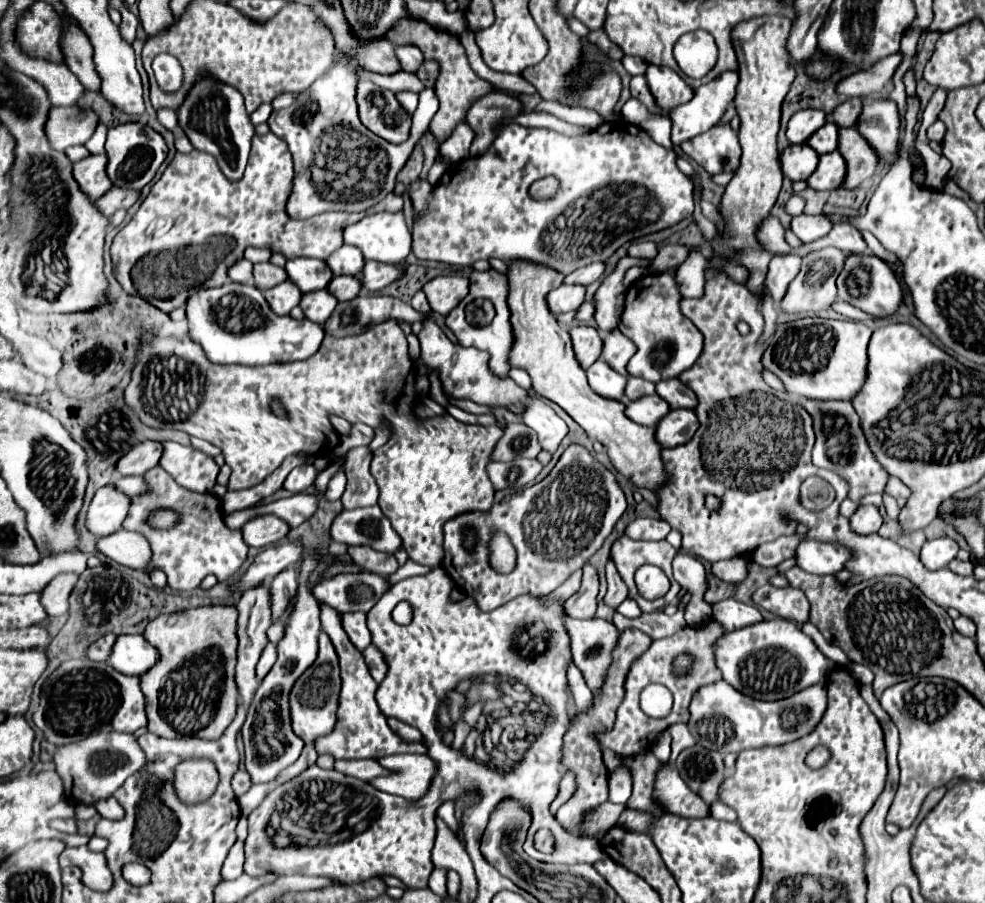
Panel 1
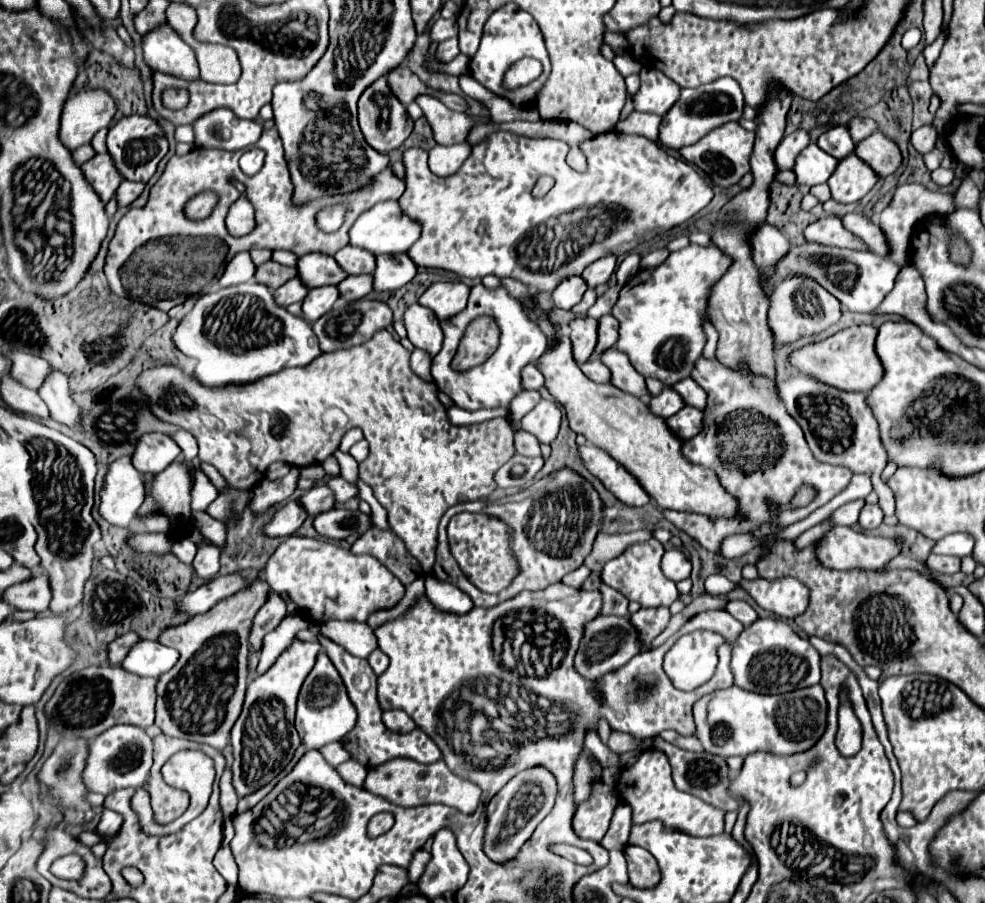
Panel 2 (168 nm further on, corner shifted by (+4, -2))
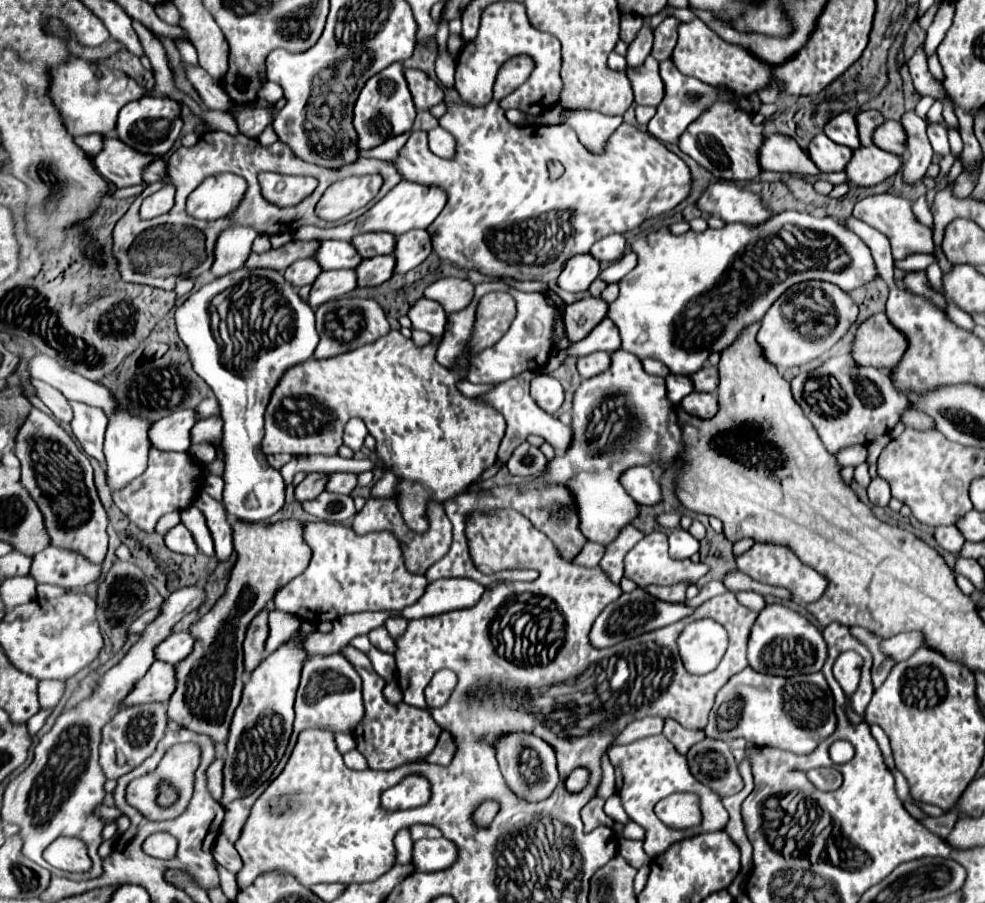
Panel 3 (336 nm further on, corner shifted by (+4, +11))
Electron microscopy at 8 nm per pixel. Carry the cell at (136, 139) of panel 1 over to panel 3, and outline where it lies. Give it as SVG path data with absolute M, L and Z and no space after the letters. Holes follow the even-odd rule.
M144 95L142 99L126 103L120 109L116 123L116 133L122 143L134 147L144 155L154 155L154 157L162 157L174 145L174 141L180 137L180 129L182 129L182 121L180 121L178 101L158 95Z

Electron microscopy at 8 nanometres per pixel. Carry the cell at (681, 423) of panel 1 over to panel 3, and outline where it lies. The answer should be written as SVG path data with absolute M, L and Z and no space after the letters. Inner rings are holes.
M692 391L680 401L680 407L690 415L698 415L700 419L712 419L718 413L718 399L710 393Z

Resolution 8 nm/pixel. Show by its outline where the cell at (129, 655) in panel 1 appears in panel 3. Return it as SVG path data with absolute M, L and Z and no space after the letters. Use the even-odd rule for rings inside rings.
M172 633L156 647L154 655L158 661L176 665L192 651L192 645L194 645L194 637L190 633Z

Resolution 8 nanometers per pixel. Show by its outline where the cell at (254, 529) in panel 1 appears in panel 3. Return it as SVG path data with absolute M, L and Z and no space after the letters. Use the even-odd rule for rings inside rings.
M308 473L306 479L296 485L296 501L298 503L304 503L304 501L310 501L314 497L318 497L322 491L324 491L324 485L326 485L326 475L322 473Z

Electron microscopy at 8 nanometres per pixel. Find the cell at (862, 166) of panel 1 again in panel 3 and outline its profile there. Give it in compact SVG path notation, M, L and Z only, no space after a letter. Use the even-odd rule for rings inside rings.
M884 121L878 131L874 131L874 145L894 153L902 155L906 151L906 133L898 121Z

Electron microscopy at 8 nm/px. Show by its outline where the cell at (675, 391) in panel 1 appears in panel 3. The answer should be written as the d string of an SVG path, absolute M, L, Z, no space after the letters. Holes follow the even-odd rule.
M704 365L700 371L696 371L694 375L690 375L692 383L694 383L694 391L706 391L712 393L718 385L718 369L712 365Z

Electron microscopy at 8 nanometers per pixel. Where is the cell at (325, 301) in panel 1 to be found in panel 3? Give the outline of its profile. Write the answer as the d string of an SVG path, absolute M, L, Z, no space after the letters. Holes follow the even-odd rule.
M354 269L322 271L322 275L318 275L318 279L312 285L308 303L310 303L312 309L316 309L330 299L338 299L338 297L350 293L354 287L356 287Z

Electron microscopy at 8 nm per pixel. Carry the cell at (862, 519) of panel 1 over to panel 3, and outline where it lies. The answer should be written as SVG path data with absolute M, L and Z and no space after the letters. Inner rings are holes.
M876 477L872 479L872 483L868 485L868 499L872 505L880 505L880 507L886 507L888 501L890 501L890 487L884 479Z

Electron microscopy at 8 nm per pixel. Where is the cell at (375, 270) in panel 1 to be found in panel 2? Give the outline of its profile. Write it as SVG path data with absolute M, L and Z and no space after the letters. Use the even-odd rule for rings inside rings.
M402 252L398 256L378 256L376 258L376 270L374 270L374 290L388 292L402 288L416 276L416 264L412 258Z

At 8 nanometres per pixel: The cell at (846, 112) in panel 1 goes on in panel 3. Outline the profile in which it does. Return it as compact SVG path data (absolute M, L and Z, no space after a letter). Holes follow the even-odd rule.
M870 109L870 111L860 111L856 115L856 123L858 123L858 133L860 133L860 141L862 145L872 145L872 133L878 125L884 123L884 117L880 111Z

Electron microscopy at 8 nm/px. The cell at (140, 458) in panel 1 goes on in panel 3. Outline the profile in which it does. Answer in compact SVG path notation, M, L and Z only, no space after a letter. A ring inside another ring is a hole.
M176 411L150 425L148 439L152 449L158 451L188 451L190 429L196 423L194 411Z

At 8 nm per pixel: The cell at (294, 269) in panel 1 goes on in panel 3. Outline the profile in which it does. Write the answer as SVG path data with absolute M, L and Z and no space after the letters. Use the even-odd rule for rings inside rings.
M320 241L320 247L314 255L318 265L326 269L354 269L362 257L356 253L352 243L348 241Z

